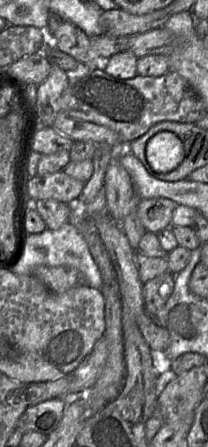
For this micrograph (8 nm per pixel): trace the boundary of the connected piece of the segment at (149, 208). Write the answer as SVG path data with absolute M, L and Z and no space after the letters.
M167 198L141 199L137 216L145 230L157 235L171 226L171 218L177 203Z

